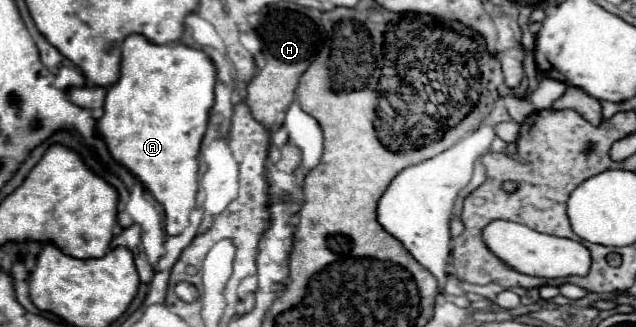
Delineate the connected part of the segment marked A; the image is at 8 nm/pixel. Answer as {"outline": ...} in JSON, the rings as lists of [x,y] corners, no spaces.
{"outline":[[[129,35],[123,43],[123,59],[119,81],[107,89],[105,113],[99,119],[99,133],[105,137],[111,155],[117,163],[127,167],[165,209],[167,235],[179,235],[189,225],[189,213],[195,207],[199,187],[199,149],[207,131],[209,111],[213,107],[213,87],[217,81],[217,67],[205,51],[187,47],[183,43],[157,45],[145,35]]]}

